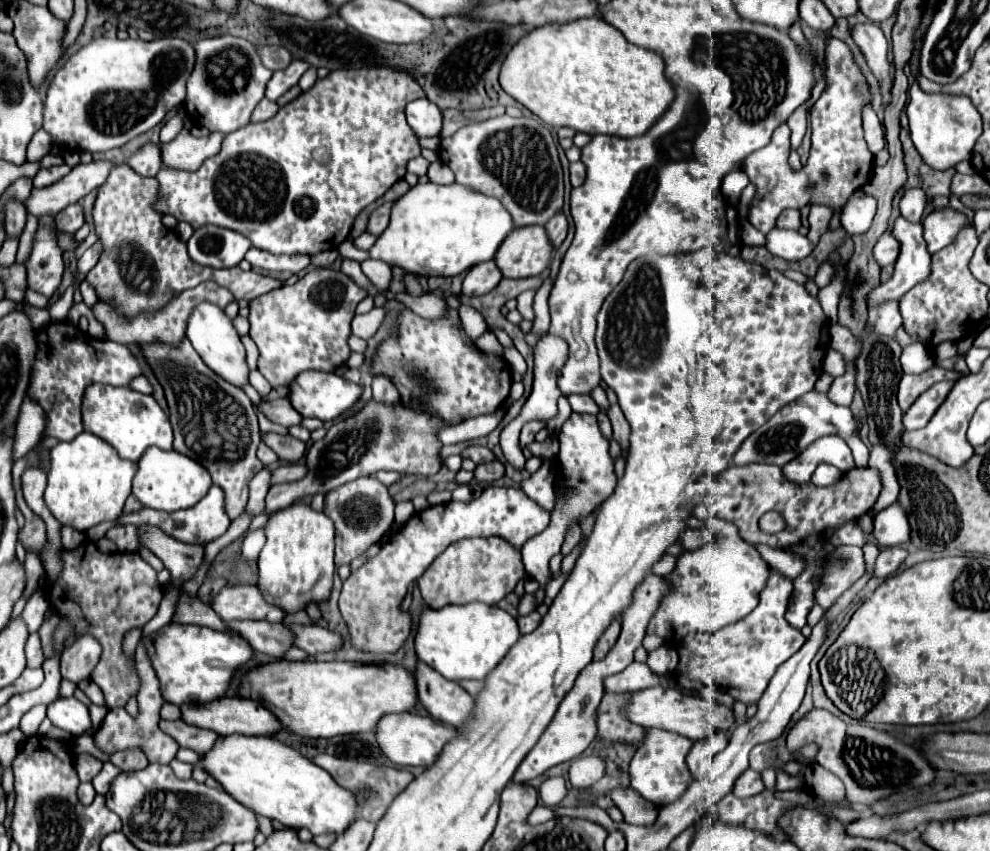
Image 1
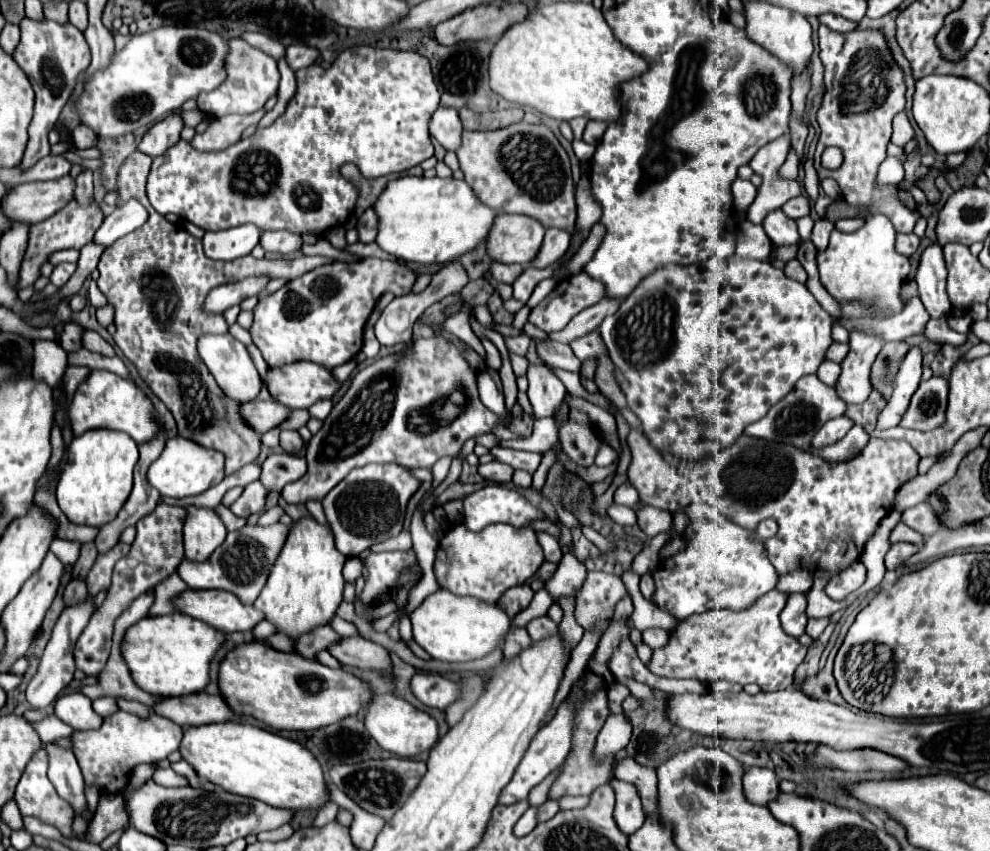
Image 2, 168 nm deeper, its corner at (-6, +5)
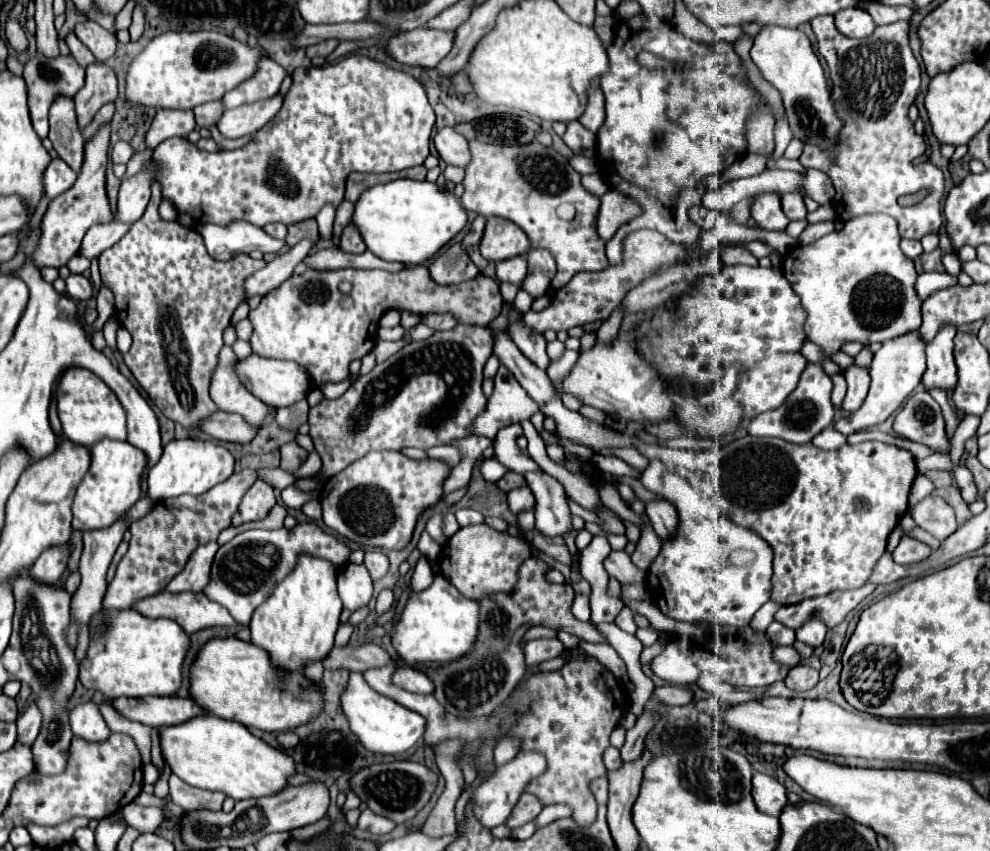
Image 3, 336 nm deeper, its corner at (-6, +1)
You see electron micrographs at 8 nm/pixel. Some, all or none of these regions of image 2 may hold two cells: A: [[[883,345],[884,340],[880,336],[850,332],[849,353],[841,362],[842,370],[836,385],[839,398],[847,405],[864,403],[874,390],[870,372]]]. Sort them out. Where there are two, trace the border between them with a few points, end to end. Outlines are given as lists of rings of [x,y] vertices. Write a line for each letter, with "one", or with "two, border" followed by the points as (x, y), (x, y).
A: one

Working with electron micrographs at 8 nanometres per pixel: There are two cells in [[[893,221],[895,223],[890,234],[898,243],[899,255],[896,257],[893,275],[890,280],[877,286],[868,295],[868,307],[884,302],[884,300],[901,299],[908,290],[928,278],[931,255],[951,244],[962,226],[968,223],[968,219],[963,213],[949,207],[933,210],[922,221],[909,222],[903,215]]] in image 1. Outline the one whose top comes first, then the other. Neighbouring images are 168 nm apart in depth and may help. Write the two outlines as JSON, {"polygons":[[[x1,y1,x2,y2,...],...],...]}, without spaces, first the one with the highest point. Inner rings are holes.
{"polygons":[[[949,207,927,214,922,219,922,225,928,252,935,254,951,244,962,226,967,223,968,219,963,213]],[[900,215,895,220,891,235,896,240,899,246,899,255,896,257,894,263,893,275,888,282,877,286,870,295,868,295,868,307,874,306,877,303,884,302,884,300,901,299,908,290,919,284,920,281,928,278,930,273,931,253,927,250,927,245,923,238,922,221,909,222,903,215]]]}

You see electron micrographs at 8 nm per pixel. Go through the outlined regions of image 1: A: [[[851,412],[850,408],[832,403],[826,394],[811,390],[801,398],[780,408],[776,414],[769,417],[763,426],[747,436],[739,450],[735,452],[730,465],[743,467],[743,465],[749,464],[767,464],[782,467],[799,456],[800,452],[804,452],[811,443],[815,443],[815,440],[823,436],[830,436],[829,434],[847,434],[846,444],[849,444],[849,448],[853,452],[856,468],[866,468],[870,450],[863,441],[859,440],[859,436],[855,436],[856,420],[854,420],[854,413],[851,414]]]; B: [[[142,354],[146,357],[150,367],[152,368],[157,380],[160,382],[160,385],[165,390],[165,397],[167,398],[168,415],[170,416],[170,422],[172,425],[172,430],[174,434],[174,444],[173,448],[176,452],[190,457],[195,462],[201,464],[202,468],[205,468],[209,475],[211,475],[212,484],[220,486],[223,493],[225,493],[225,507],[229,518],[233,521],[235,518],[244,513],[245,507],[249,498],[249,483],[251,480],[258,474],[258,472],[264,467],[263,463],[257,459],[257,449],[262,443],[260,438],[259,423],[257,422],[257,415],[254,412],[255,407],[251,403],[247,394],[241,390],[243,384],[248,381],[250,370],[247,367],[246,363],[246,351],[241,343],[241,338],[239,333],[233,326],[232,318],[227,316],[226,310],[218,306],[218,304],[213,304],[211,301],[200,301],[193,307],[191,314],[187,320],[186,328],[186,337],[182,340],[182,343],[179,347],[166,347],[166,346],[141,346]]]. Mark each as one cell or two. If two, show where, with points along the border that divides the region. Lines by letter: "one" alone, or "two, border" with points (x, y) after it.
A: one
B: two, border (185, 337), (196, 353), (215, 372), (240, 387)

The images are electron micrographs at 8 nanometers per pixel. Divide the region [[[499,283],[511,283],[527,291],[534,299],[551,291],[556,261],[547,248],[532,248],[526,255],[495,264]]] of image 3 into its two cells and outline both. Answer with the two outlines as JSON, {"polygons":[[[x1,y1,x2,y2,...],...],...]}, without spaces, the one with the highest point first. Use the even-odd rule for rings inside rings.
{"polygons":[[[532,248,526,254,527,275,522,289,534,299,551,291,550,285,556,275,556,261,547,248]],[[526,255,499,261,495,264,495,268,499,283,511,283,522,288,528,270]]]}

